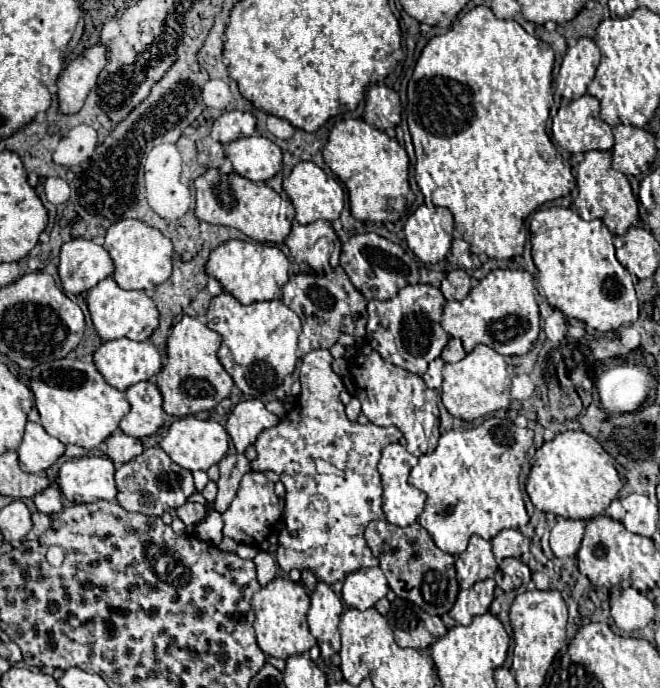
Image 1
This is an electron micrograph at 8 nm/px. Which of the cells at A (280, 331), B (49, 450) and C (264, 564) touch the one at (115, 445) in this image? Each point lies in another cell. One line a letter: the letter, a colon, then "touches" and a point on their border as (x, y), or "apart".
A: apart
B: apart
C: apart

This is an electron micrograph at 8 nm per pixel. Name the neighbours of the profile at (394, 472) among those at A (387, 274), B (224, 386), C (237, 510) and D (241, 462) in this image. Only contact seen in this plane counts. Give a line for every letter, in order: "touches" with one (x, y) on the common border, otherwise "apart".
A: apart
B: apart
C: apart
D: apart

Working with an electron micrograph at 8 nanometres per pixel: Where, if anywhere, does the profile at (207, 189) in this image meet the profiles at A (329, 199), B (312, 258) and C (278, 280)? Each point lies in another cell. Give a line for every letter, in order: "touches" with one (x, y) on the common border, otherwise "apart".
A: touches (291, 204)
B: touches (289, 231)
C: touches (265, 242)

